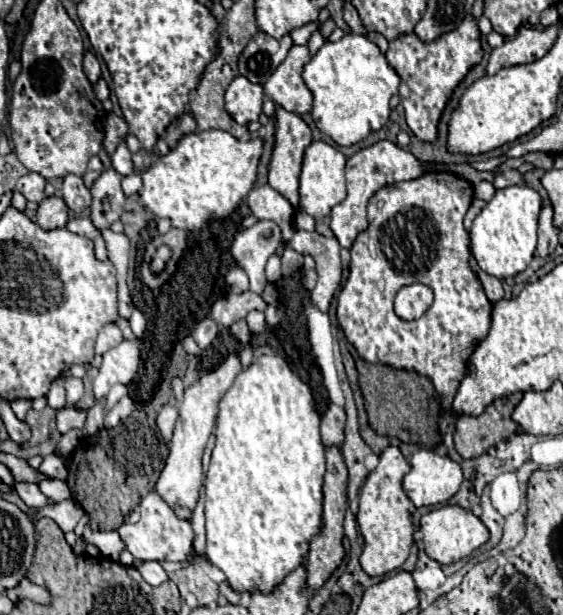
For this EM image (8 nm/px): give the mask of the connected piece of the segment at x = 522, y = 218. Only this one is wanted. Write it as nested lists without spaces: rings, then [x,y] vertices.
[[[507,186],[495,192],[471,226],[471,252],[481,270],[497,278],[511,278],[529,266],[537,244],[539,210],[541,198],[529,186]]]

